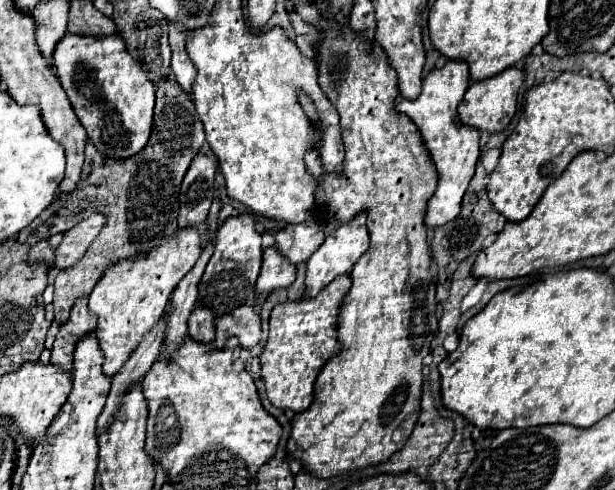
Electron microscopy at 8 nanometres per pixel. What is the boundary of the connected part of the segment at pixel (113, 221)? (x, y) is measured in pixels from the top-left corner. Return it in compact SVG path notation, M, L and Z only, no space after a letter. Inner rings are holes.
M169 79L169 83L155 85L157 103L153 117L153 131L149 143L143 151L129 159L103 157L93 141L85 147L83 175L71 193L59 195L27 229L19 233L20 243L33 244L40 239L48 239L57 233L64 233L79 221L93 213L107 217L105 227L99 231L97 239L89 245L83 259L67 269L61 269L55 279L55 319L65 323L69 311L79 297L85 297L101 279L107 265L127 259L131 255L147 253L161 239L169 239L177 231L179 213L179 187L191 165L193 157L205 145L203 123L195 111L191 95L181 91L179 83ZM39 227L47 227L45 229Z

